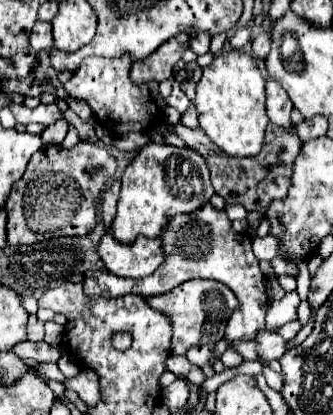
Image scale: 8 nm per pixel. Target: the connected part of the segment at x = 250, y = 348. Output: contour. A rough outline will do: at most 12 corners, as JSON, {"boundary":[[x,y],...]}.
{"boundary":[[235,340],[231,345],[246,361],[259,360],[255,341]]}

